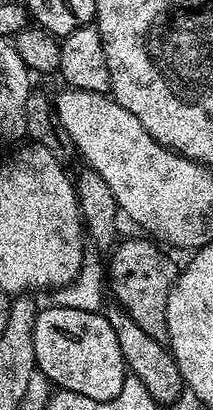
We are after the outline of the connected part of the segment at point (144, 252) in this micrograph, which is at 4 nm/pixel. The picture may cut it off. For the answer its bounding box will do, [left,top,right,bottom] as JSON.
[106,238,178,343]

